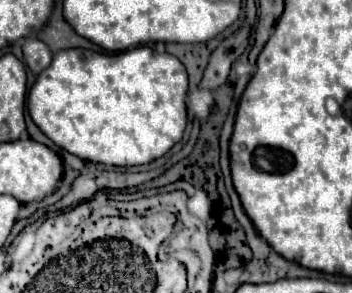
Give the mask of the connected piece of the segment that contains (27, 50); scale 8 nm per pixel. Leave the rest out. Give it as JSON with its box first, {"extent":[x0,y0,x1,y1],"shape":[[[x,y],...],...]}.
{"extent":[23,39,53,75],"shape":[[[27,39],[25,41],[25,45],[23,45],[23,59],[25,59],[27,67],[35,75],[49,67],[51,57],[53,57],[53,53],[51,53],[51,49],[43,41],[39,41],[39,39]]]}

